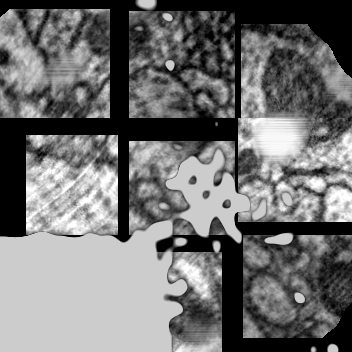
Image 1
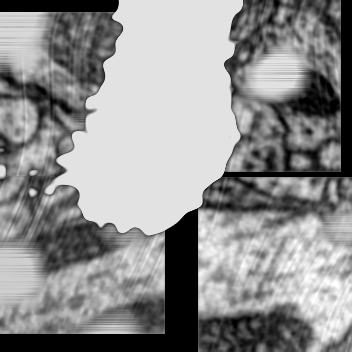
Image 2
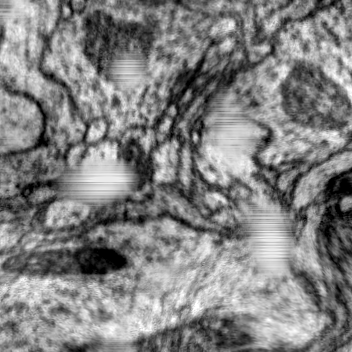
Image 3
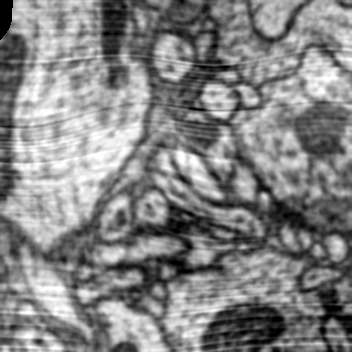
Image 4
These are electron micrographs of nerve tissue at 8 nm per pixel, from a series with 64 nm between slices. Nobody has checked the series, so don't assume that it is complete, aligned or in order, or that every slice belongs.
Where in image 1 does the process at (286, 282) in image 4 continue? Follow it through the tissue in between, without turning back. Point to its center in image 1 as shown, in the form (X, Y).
(134, 38)

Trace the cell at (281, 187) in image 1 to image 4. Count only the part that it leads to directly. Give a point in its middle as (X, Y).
(227, 75)

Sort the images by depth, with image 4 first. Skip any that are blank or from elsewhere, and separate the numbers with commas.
4, 3, 2, 1

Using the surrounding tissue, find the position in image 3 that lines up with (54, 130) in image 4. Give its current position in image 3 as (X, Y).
(143, 299)

